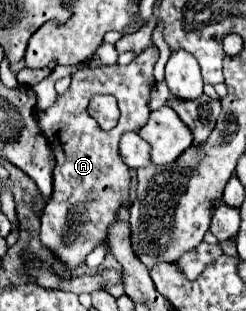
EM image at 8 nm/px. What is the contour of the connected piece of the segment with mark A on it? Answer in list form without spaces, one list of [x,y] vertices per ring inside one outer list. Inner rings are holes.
[[[148,46],[128,66],[114,64],[76,72],[70,88],[56,98],[54,106],[44,110],[38,122],[56,158],[52,196],[42,210],[40,242],[68,268],[68,272],[76,270],[94,248],[108,244],[108,228],[116,222],[120,208],[130,196],[130,168],[120,158],[118,144],[122,134],[136,132],[148,122],[152,112],[150,92],[156,84],[156,60],[158,48]],[[94,94],[112,94],[118,100],[120,120],[108,132],[86,112]]]

